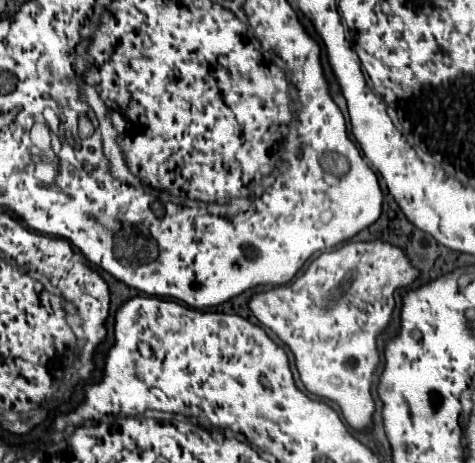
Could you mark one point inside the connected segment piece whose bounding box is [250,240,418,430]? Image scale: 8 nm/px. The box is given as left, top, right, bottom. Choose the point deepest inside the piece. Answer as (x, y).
(330, 316)

